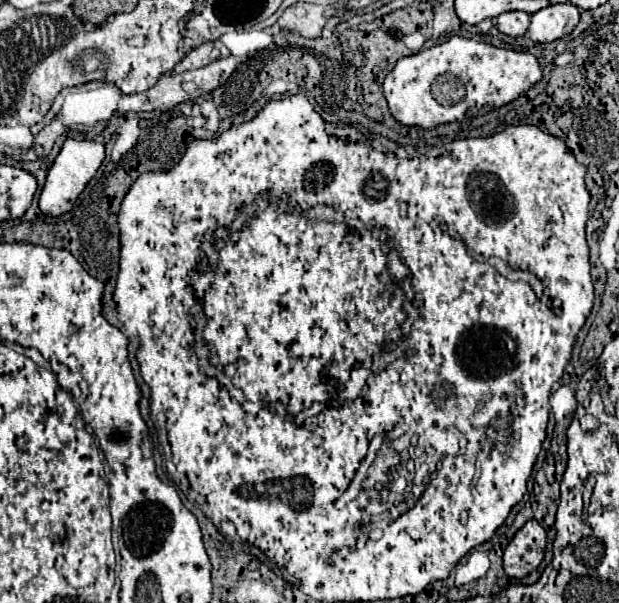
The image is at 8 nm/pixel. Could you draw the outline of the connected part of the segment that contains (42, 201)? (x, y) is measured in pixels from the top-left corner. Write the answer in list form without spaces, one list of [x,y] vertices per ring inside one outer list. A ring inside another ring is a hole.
[[[66,139],[66,143],[62,145],[62,149],[60,149],[56,161],[54,161],[54,165],[48,171],[44,189],[40,193],[40,199],[38,199],[40,211],[44,215],[50,215],[50,217],[58,217],[58,215],[70,211],[72,205],[74,205],[74,201],[78,199],[78,195],[84,191],[84,187],[88,185],[88,181],[98,171],[102,159],[104,159],[104,145],[102,143]]]

